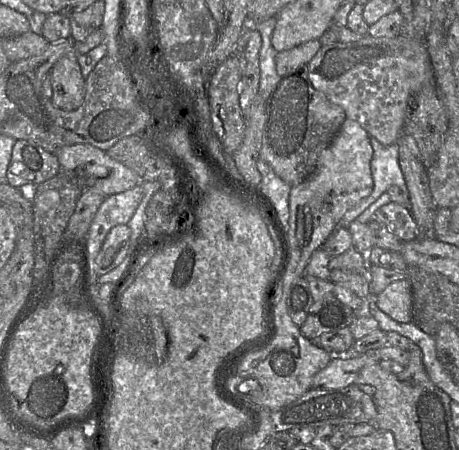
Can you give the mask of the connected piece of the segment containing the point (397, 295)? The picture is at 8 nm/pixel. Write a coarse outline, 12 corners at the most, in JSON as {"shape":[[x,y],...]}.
{"shape":[[410,280],[392,282],[377,307],[399,323],[413,321]]}

